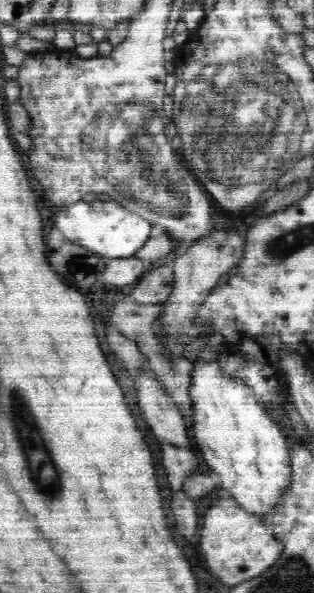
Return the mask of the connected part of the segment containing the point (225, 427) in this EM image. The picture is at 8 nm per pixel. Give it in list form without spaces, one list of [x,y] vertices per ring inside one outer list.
[[[198,360],[188,366],[192,368],[189,386],[194,429],[192,443],[200,448],[202,458],[208,466],[220,474],[222,488],[232,494],[232,498],[242,509],[256,517],[264,516],[270,510],[273,512],[274,508],[277,508],[274,507],[274,502],[278,502],[280,496],[284,497],[285,490],[290,490],[294,480],[292,458],[288,458],[288,444],[286,437],[282,435],[282,429],[266,414],[250,388],[242,384],[242,381],[234,381],[234,377],[226,376],[216,360]]]

